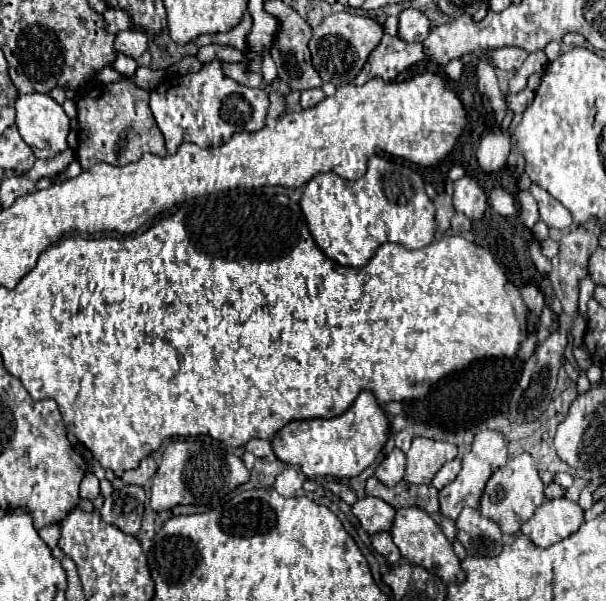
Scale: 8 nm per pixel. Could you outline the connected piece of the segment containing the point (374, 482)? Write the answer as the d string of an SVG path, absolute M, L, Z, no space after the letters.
M368 478L366 482L366 494L376 496L386 500L390 506L418 506L424 508L432 514L438 514L438 490L422 484L408 484L408 482L398 482L394 488L384 486L378 478Z

